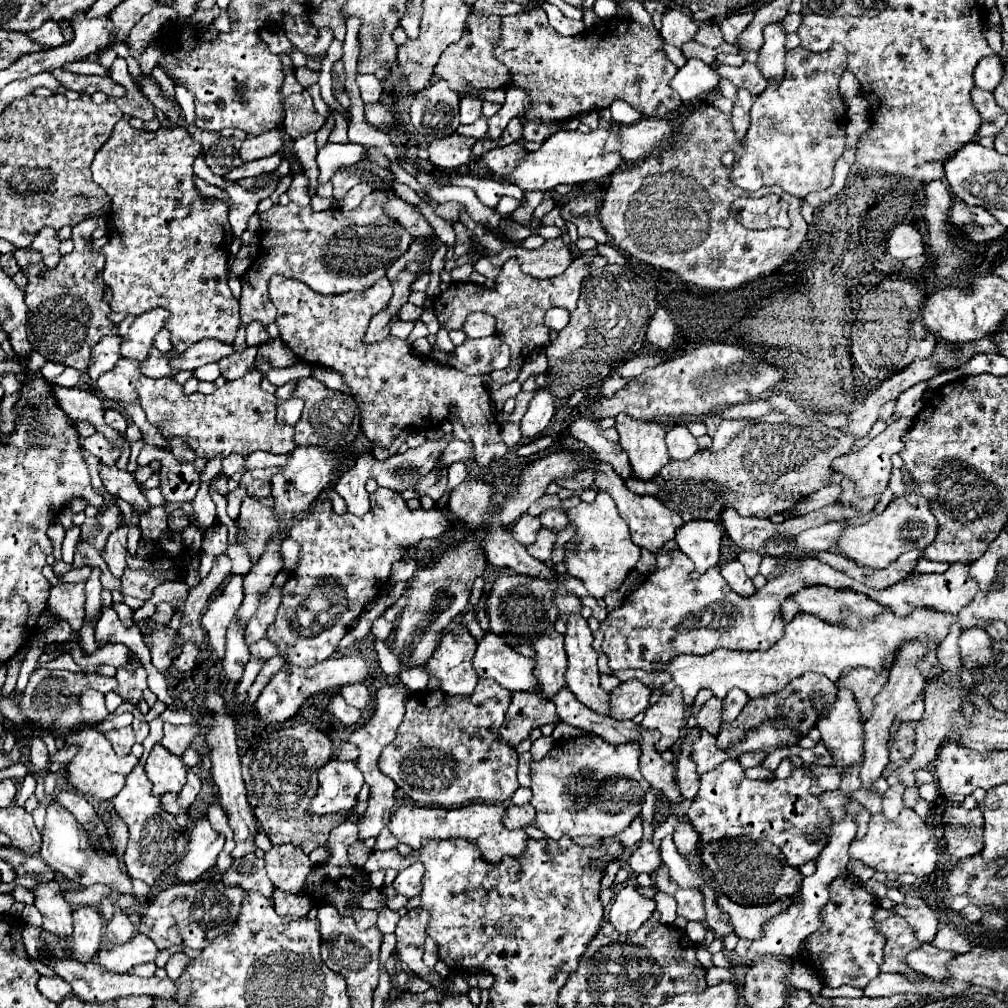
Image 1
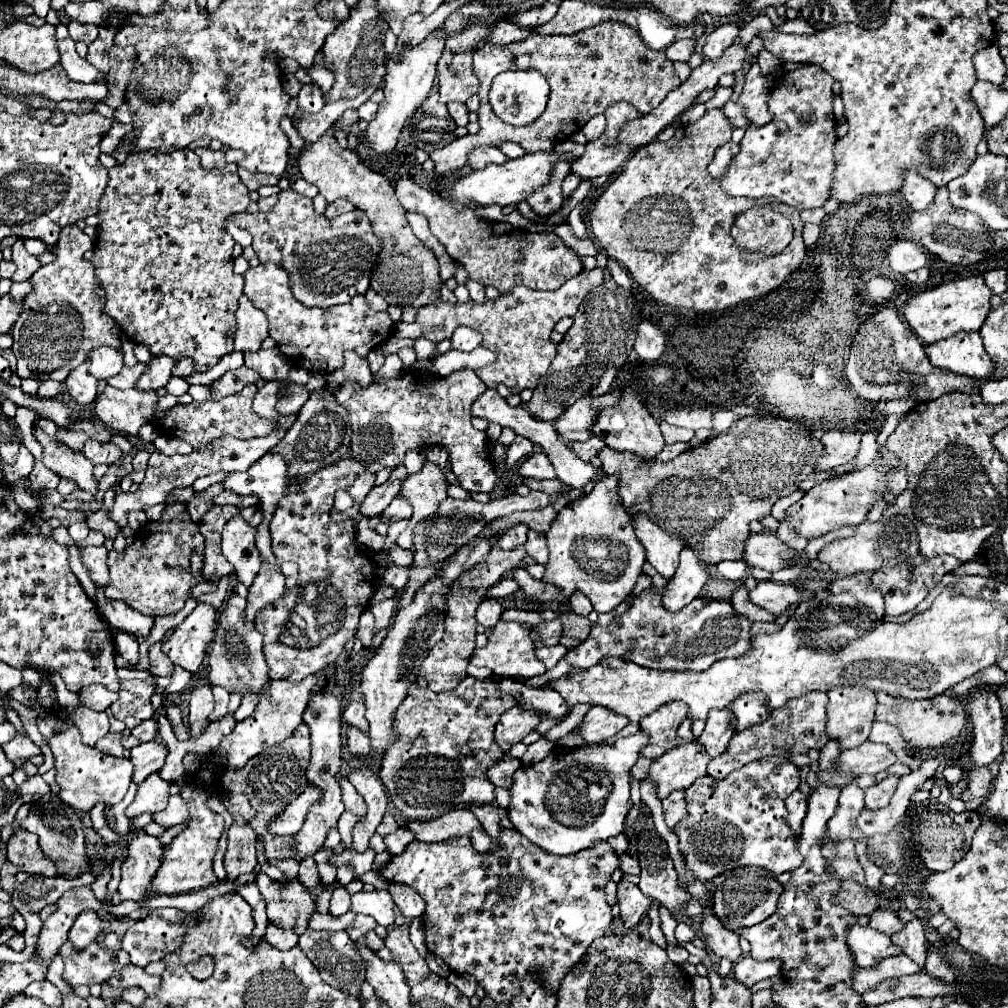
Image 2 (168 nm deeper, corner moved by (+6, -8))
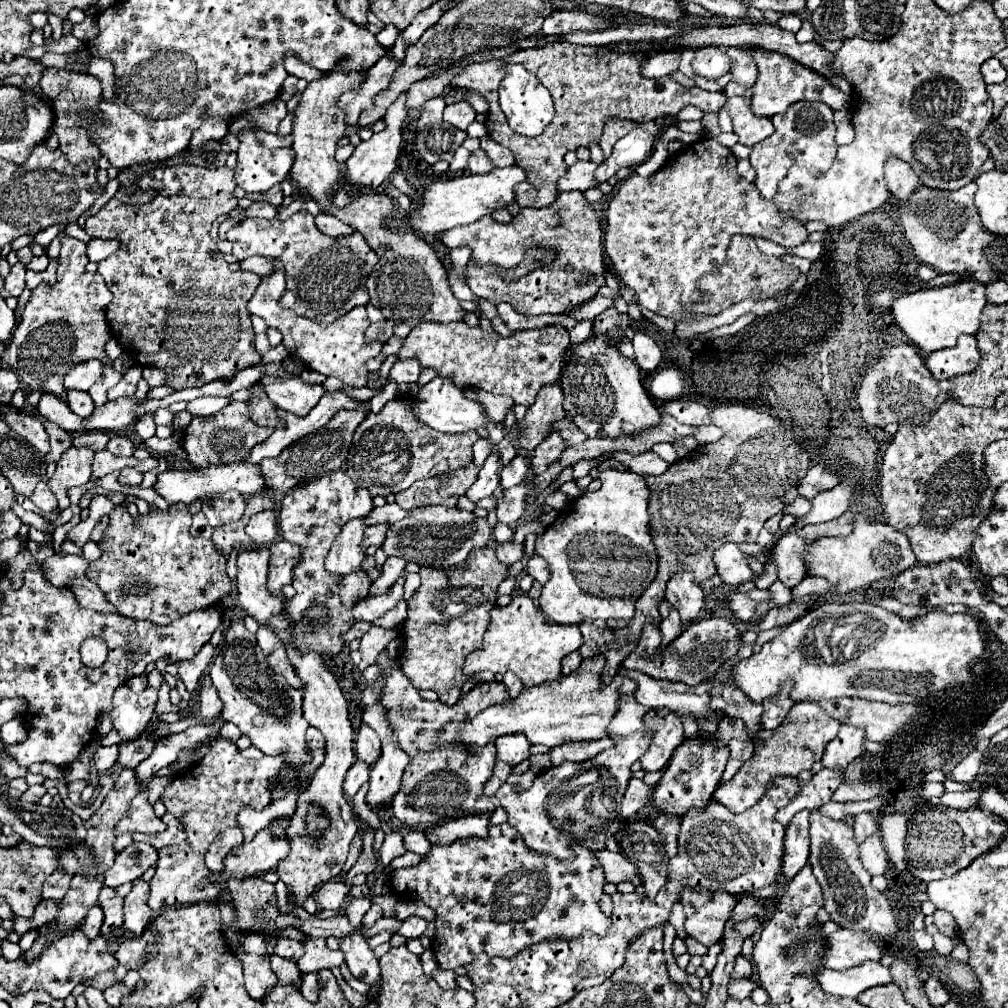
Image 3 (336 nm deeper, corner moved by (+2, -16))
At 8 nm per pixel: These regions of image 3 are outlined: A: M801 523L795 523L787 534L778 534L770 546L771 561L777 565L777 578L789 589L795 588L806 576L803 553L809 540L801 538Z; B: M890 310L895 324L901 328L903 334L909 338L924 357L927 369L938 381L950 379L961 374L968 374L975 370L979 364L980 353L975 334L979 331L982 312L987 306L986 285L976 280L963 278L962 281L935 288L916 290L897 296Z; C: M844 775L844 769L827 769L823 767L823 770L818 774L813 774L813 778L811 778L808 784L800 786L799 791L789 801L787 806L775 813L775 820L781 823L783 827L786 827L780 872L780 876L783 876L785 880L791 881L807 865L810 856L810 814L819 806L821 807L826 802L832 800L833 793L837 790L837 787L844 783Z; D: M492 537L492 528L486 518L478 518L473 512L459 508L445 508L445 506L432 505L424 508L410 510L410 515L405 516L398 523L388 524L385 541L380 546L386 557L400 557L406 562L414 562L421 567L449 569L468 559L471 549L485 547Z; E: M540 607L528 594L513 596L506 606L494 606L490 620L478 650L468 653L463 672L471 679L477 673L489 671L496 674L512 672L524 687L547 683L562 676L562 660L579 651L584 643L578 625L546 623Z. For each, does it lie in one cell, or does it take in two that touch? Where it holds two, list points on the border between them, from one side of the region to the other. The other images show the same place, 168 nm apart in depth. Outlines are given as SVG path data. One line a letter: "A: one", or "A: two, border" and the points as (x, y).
A: one
B: two, border (974, 335), (963, 333), (956, 340), (954, 346), (935, 350), (924, 357)
C: two, border (811, 811), (809, 809), (799, 811), (790, 820), (788, 827)
D: one
E: one

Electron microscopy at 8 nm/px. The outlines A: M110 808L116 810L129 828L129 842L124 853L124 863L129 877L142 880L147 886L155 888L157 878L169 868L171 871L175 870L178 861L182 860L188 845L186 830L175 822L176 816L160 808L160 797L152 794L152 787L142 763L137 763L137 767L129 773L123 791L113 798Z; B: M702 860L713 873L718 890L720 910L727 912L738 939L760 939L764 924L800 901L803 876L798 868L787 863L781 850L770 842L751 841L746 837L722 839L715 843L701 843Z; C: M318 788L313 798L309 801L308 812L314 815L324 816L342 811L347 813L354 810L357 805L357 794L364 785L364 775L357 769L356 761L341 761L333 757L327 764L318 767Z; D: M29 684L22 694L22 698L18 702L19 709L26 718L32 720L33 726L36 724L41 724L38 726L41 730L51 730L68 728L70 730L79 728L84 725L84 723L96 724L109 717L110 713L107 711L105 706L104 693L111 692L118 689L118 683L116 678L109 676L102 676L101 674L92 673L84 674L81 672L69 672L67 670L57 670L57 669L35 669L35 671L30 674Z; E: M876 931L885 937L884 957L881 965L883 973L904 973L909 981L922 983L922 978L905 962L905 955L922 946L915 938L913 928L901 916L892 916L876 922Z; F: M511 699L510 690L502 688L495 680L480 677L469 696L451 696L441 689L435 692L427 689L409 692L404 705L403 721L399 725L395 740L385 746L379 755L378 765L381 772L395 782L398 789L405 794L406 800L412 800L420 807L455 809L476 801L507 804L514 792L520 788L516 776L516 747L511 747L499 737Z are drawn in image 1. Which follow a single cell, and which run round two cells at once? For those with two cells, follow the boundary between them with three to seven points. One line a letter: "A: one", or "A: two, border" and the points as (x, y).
A: one
B: two, border (718, 890), (737, 903), (757, 906), (763, 903), (770, 903), (781, 897), (799, 893)
C: one
D: two, border (103, 693), (93, 688), (87, 688), (78, 697), (81, 719), (84, 722)
E: one
F: one

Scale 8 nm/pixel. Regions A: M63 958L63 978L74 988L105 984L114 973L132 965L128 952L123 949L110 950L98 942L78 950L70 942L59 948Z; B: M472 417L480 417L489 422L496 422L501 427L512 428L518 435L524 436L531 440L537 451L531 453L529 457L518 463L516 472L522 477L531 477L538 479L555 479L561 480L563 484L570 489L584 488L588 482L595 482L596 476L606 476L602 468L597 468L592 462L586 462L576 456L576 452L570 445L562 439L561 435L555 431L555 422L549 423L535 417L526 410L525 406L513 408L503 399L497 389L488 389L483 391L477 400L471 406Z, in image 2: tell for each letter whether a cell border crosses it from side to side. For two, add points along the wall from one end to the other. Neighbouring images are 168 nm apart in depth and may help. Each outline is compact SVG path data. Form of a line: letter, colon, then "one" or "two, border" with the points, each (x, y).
A: one
B: two, border (537, 450), (539, 449), (547, 457), (557, 477)

